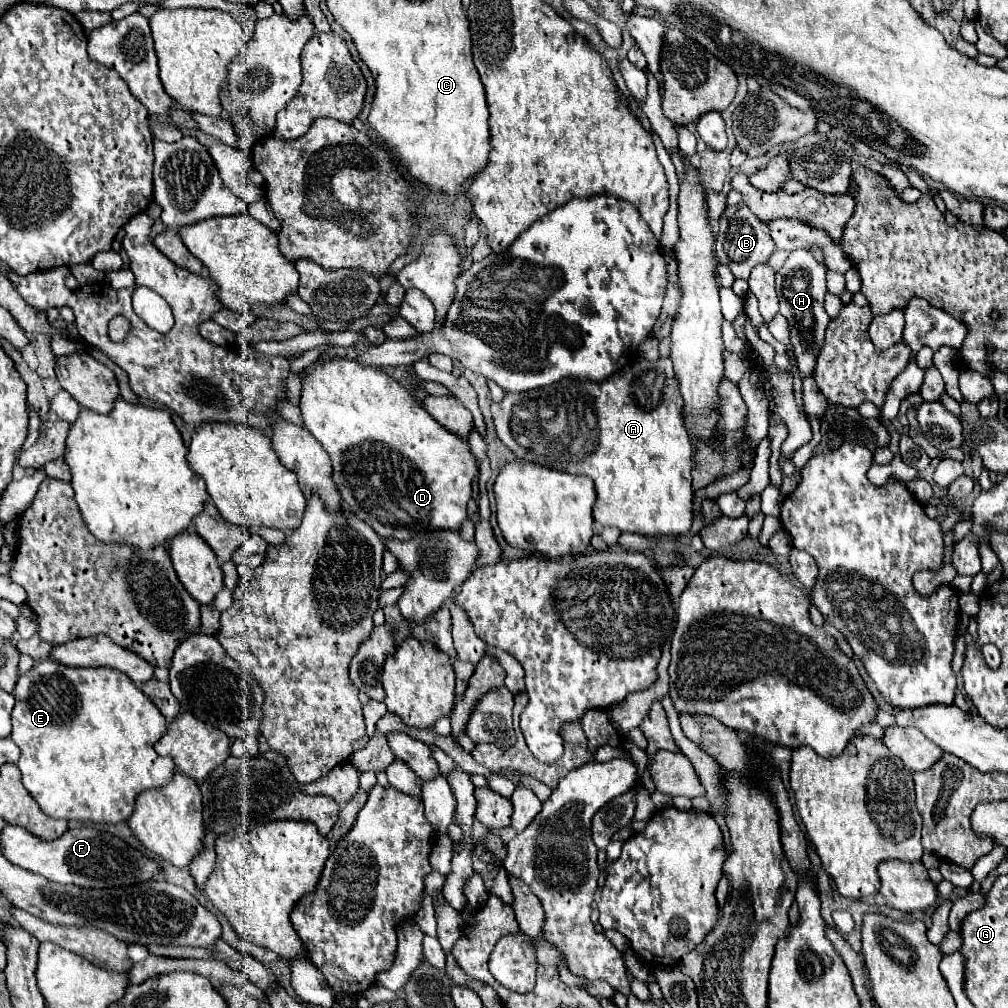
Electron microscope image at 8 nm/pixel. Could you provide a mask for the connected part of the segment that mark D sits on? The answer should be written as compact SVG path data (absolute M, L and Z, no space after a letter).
M335 356L317 360L303 368L303 372L299 398L301 420L331 456L335 486L351 512L383 538L409 540L427 528L461 526L467 518L467 502L473 492L471 484L477 474L475 456L465 440L435 422L411 392L379 368L367 368L367 364L355 364L351 358Z

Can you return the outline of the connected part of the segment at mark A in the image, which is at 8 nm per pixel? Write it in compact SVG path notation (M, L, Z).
M645 358L635 360L633 364L621 368L615 376L611 376L605 382L587 382L587 380L577 380L577 378L563 378L551 386L539 388L539 390L529 390L521 394L505 394L505 398L499 404L491 404L493 412L493 424L497 430L497 436L501 442L521 460L545 466L545 468L555 468L561 472L571 472L571 474L585 474L593 478L595 482L595 492L597 500L593 504L593 518L601 526L617 526L621 532L635 532L643 536L653 536L653 538L679 538L691 530L693 522L693 488L691 488L691 468L693 468L693 442L689 438L689 432L685 428L683 420L683 398L679 396L679 388L675 388L675 370L671 364L671 358L657 358L655 362L649 362Z

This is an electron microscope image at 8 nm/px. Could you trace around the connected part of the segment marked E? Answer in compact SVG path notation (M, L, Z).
M43 660L39 664L35 664L27 674L19 676L17 686L15 686L15 710L13 710L13 732L11 738L15 740L15 744L21 748L21 758L19 758L19 768L23 774L23 784L29 790L29 794L37 800L37 804L41 806L41 810L51 816L51 818L65 818L65 820L89 820L89 822L107 822L107 824L117 824L117 822L125 822L135 806L135 798L139 792L149 790L149 788L161 788L165 786L175 770L175 764L171 758L167 756L159 756L153 750L153 744L165 734L167 730L167 720L165 716L159 712L159 708L151 702L151 698L141 692L137 688L137 684L133 680L129 680L129 676L123 676L123 672L113 670L113 668L73 668L73 666L65 666L59 664L55 660Z

